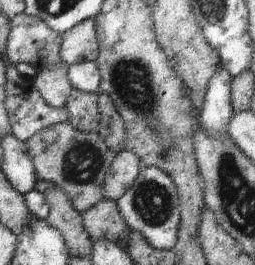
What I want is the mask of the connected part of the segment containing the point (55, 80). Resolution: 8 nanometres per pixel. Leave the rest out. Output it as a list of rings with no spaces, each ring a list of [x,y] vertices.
[[[61,63],[59,66],[48,65],[39,68],[33,77],[34,88],[51,107],[57,109],[66,107],[67,96],[74,88],[67,74],[68,65]]]

